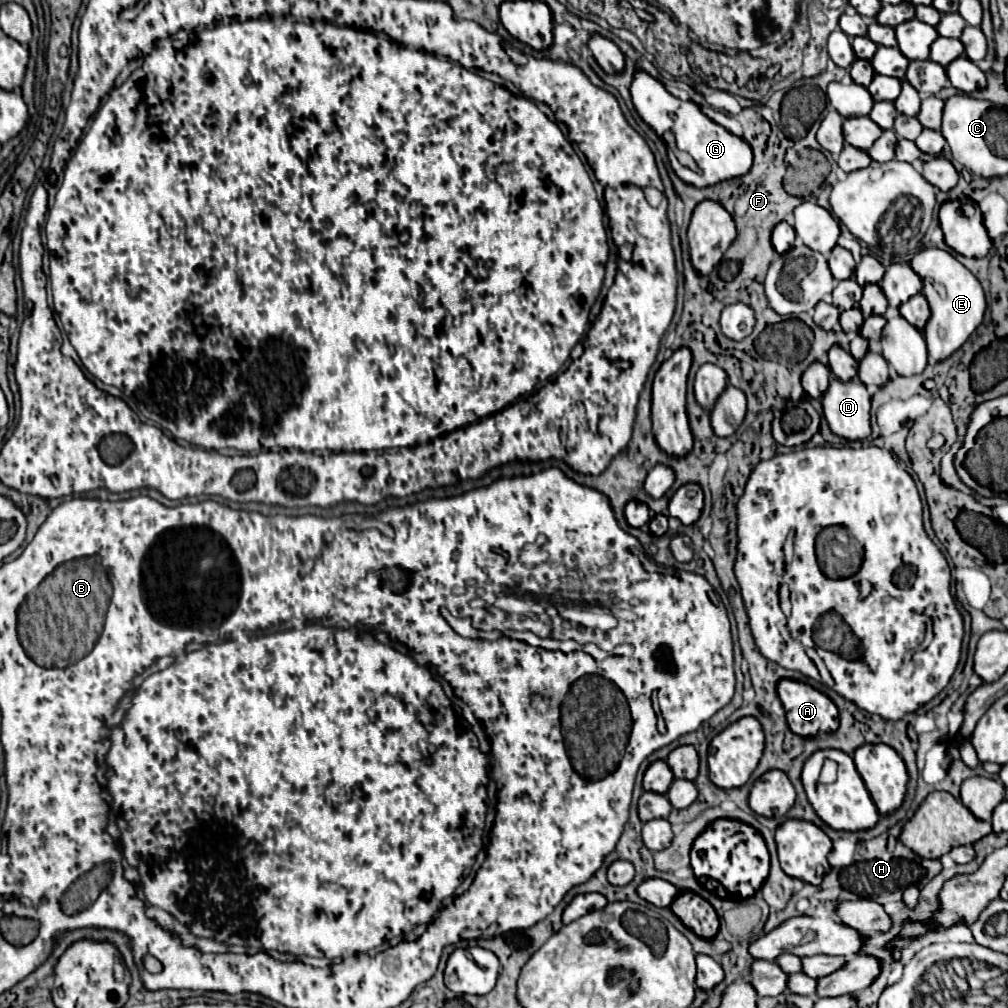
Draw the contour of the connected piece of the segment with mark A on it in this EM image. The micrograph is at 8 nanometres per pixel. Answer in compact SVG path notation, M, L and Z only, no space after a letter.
M783 679L777 693L787 711L787 723L793 733L801 737L815 737L819 731L833 733L839 727L835 703L811 685Z

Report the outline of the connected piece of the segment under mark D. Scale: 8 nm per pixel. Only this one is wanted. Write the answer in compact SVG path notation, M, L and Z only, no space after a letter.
M859 377L847 383L833 379L821 403L835 435L849 441L863 441L871 435L871 397Z

